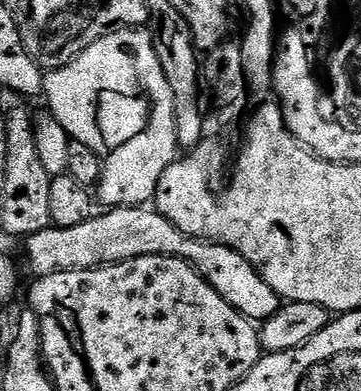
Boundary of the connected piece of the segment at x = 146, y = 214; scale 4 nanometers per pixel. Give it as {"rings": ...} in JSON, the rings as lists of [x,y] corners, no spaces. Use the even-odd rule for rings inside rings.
{"rings":[[[114,206],[101,213],[105,214],[94,213],[83,224],[75,224],[71,228],[53,226],[26,237],[23,242],[25,258],[34,270],[34,275],[53,274],[57,270],[95,270],[98,266],[110,266],[139,256],[167,256],[182,258],[196,274],[207,280],[207,284],[211,284],[211,288],[215,288],[215,292],[219,292],[219,296],[223,296],[223,300],[227,300],[227,304],[231,304],[231,308],[235,308],[254,324],[265,322],[282,306],[283,300],[273,291],[271,284],[267,284],[267,280],[263,280],[263,276],[259,276],[259,272],[255,272],[255,268],[251,268],[251,264],[247,264],[247,260],[243,260],[243,256],[239,256],[235,248],[227,248],[217,242],[206,242],[203,238],[192,238],[179,232],[156,208]]]}

